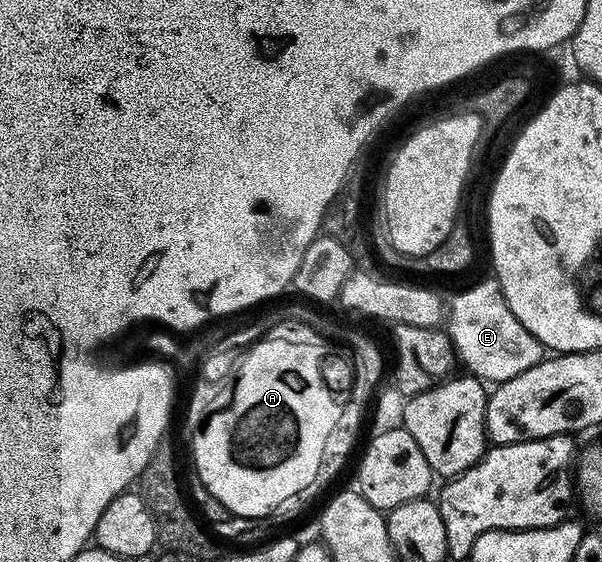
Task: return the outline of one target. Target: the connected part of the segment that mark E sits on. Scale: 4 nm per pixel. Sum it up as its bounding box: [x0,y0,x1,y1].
[446,277,546,385]

